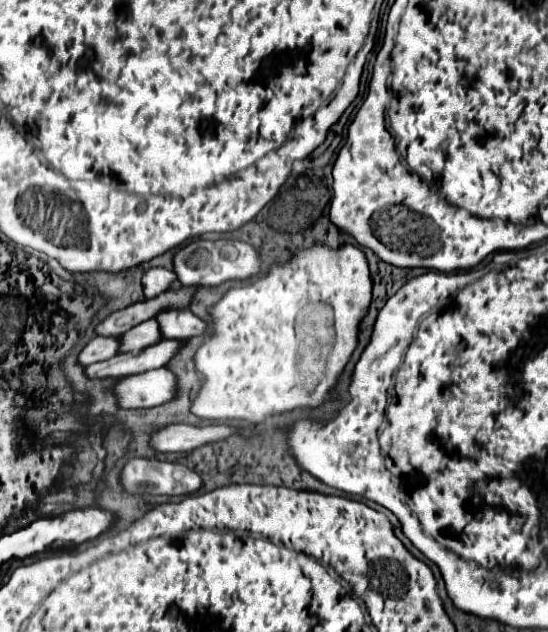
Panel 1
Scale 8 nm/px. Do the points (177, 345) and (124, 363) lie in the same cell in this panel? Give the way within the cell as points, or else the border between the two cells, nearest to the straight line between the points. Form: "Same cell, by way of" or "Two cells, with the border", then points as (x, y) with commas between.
Same cell, by way of (150, 359)

